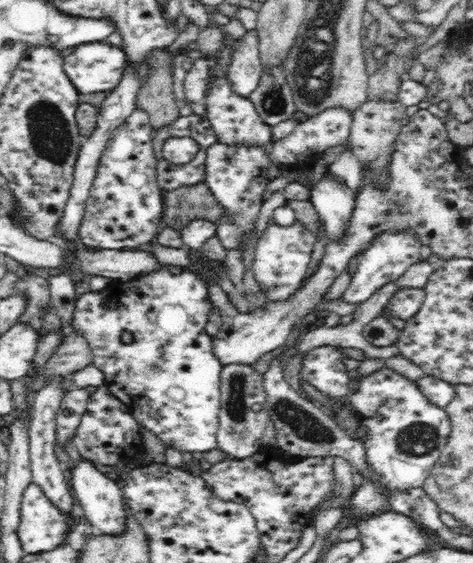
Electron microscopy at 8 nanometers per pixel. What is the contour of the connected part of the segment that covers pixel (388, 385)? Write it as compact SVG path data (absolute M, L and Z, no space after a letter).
M387 367L359 378L358 391L350 389L346 397L349 405L356 409L360 424L365 426L365 438L361 438L361 442L365 447L367 463L375 473L373 480L363 477L362 485L356 488L351 496L350 505L346 507L347 517L350 515L353 518L361 518L365 514L371 516L380 513L381 510L387 511L383 504L388 504L389 497L384 491L391 489L410 491L412 488L421 487L439 460L452 428L449 415L444 408L427 400L415 382Z

